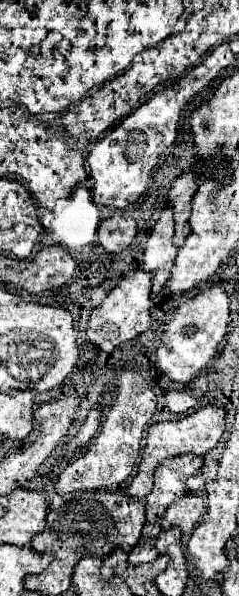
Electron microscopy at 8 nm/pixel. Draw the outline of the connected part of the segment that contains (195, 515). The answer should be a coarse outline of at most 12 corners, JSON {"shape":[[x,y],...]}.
{"shape":[[195,494],[167,508],[161,528],[191,532],[201,522],[205,504]]}

